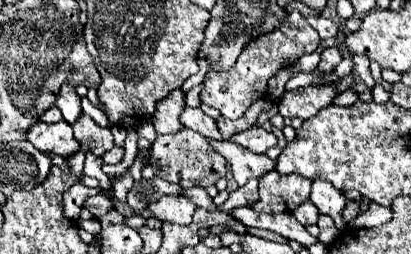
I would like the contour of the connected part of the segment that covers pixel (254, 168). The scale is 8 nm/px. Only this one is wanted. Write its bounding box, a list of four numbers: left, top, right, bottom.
[209,140,275,186]

